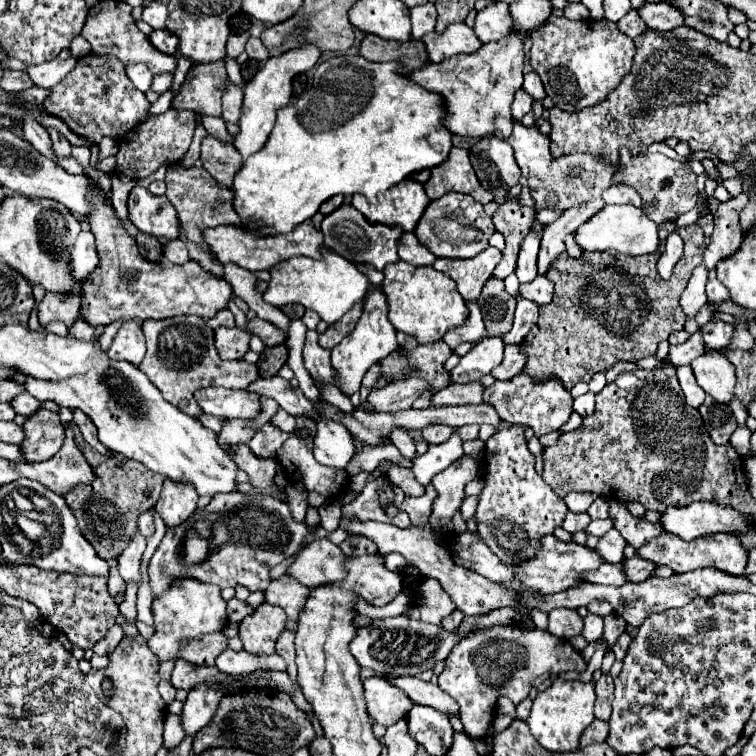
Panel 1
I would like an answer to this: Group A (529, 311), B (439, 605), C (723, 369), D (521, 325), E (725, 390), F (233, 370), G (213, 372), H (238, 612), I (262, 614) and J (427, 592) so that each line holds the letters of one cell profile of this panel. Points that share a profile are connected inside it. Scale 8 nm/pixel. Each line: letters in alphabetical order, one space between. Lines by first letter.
A D
B J
C E
F G
H
I

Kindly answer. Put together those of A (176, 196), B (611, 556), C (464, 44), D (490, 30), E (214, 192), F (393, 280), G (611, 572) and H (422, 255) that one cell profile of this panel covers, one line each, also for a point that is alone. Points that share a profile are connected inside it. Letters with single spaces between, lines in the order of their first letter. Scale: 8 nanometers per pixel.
A E
B
C
D
F
G
H

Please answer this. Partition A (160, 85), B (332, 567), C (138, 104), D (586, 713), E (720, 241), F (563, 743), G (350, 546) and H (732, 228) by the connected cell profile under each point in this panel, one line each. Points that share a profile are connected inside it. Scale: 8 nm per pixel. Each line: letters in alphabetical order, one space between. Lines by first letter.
A
B
C
D F
E H
G

